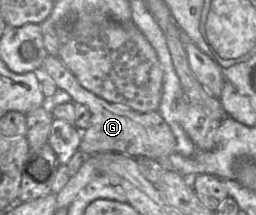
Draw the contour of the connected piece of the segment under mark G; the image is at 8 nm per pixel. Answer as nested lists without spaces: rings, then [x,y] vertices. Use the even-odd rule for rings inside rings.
[[[48,54],[44,59],[40,75],[50,79],[57,88],[66,91],[77,105],[86,106],[90,113],[90,124],[82,132],[80,150],[85,156],[92,156],[101,152],[118,152],[136,157],[148,157],[157,160],[175,152],[176,139],[169,125],[158,111],[138,112],[123,104],[114,104],[85,89],[57,57]]]

